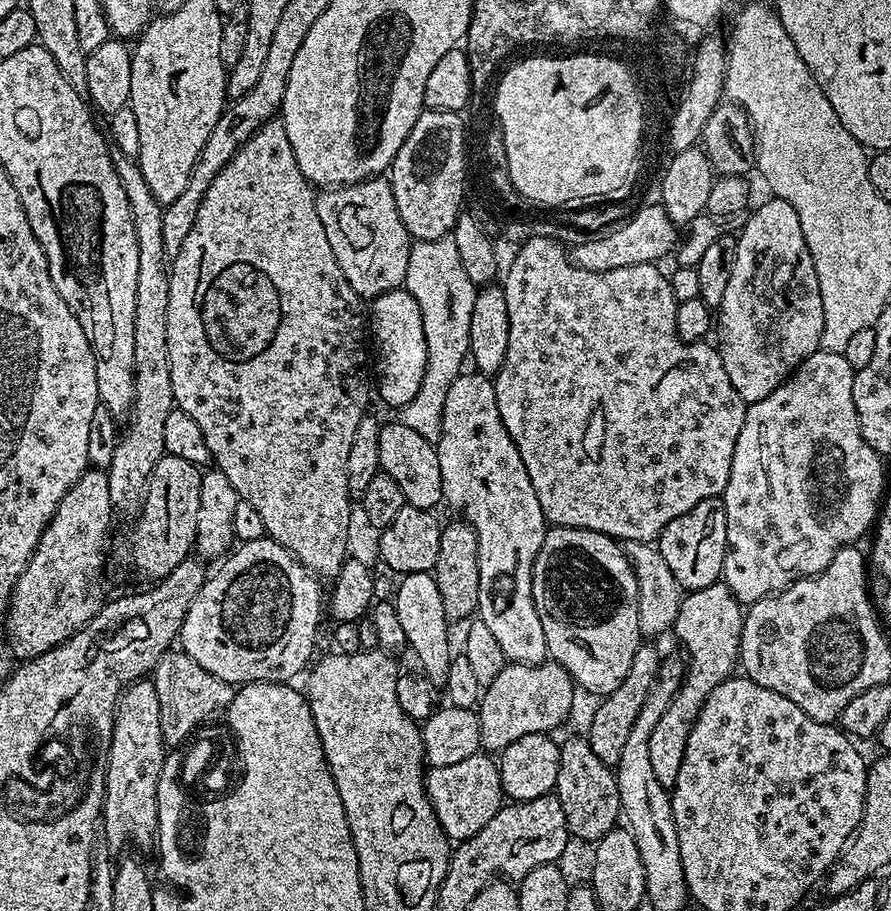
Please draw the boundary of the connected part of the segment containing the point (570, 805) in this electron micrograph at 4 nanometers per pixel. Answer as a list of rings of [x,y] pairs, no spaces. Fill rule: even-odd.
[[[587,739],[568,740],[560,744],[560,765],[554,795],[562,802],[568,831],[575,839],[577,836],[589,842],[601,840],[609,830],[617,827],[621,819],[616,773],[602,762],[602,758],[595,756]]]

